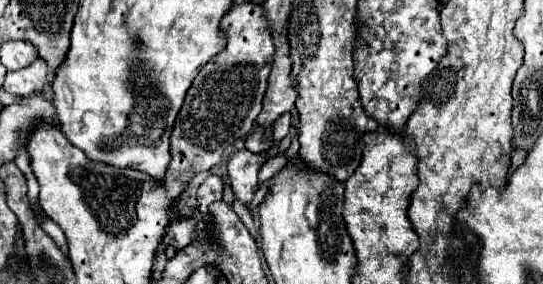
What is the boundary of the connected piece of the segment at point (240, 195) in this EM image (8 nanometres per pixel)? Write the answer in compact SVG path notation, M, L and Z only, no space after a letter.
M238 150L230 156L228 176L232 182L234 196L248 206L258 190L258 170L264 162L262 154L254 154L250 150Z

